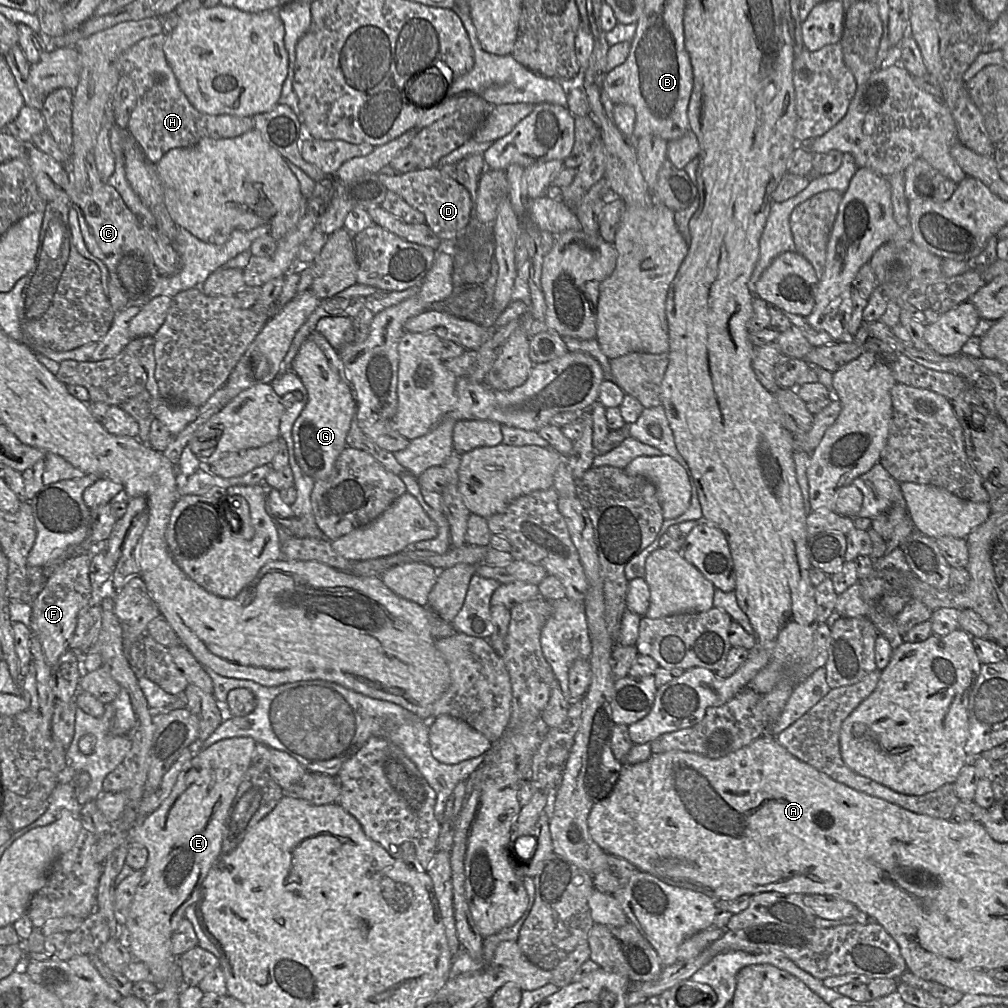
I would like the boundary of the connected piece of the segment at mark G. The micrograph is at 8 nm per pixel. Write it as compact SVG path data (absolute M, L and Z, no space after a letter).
M306 339L301 344L290 370L299 377L306 390L305 406L292 427L293 453L303 472L315 481L323 480L331 474L338 456L348 447L346 436L357 412L355 396L312 340Z

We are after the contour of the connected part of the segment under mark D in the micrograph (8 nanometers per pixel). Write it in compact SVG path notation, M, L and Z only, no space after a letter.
M438 167L427 169L416 169L403 174L386 175L381 172L377 173L381 183L388 191L394 192L402 197L410 206L419 210L425 215L425 224L433 231L433 233L444 242L454 242L459 239L466 231L472 217L474 204L468 190L452 179L446 173L439 170Z

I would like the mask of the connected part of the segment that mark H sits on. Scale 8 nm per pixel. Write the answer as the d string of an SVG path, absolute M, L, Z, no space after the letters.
M160 33L139 40L120 56L119 61L122 73L133 80L137 93L137 103L131 113L128 130L146 157L157 163L173 148L192 146L206 137L233 138L255 128L251 116L208 114L197 110L189 102L163 51L166 35Z

